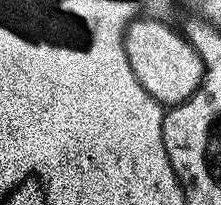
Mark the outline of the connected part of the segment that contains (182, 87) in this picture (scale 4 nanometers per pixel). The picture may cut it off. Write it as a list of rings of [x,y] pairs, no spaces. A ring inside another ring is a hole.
[[[145,17],[133,19],[126,30],[124,49],[128,53],[128,63],[136,81],[152,93],[152,97],[163,108],[175,107],[188,101],[202,84],[202,58],[190,44],[181,30],[170,28],[169,22],[152,20]]]

